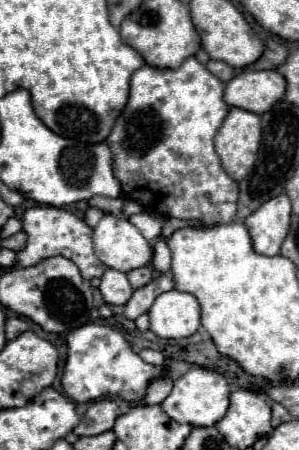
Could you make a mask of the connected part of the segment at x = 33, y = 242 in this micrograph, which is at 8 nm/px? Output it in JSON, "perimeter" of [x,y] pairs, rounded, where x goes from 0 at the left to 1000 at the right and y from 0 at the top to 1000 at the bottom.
{"perimeter":[[[114,458],[80,471],[74,507],[94,520],[94,538],[87,538],[87,551],[74,560],[60,560],[54,596],[114,591],[120,582],[140,582],[147,573],[214,569],[261,591],[281,622],[348,609],[355,591],[328,578],[328,569],[314,564],[314,551],[308,551],[308,507],[288,502],[288,493],[274,484],[261,484],[254,476],[181,462],[181,458]]]}

